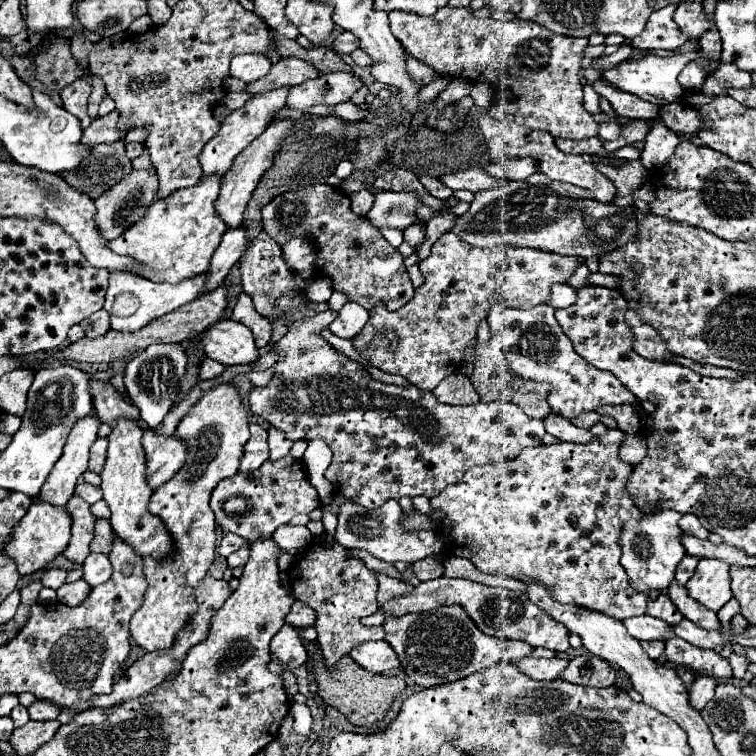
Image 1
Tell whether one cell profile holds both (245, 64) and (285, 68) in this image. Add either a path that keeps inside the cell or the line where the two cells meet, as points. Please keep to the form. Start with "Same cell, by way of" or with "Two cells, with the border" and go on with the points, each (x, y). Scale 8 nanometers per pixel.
Two cells, with the border (248, 84), (253, 83), (254, 81), (261, 79), (262, 77), (265, 77), (268, 74), (268, 71), (270, 71), (270, 67), (273, 65), (273, 62)

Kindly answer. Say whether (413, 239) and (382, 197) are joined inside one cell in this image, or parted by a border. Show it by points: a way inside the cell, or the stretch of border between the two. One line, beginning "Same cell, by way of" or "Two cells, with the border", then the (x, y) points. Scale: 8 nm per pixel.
Two cells, with the border (403, 232), (404, 229), (407, 229), (409, 226), (412, 226), (414, 223), (418, 222)

